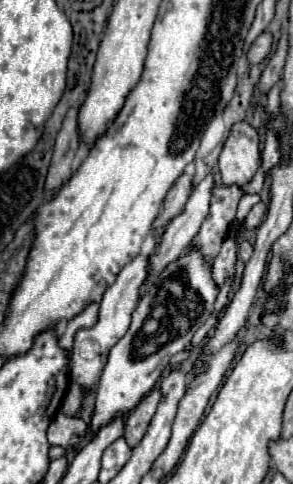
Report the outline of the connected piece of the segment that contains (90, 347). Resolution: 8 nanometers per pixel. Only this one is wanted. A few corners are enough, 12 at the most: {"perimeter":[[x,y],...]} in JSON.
{"perimeter":[[147,258],[121,270],[97,322],[77,330],[71,380],[95,392],[109,350],[127,332]]}

